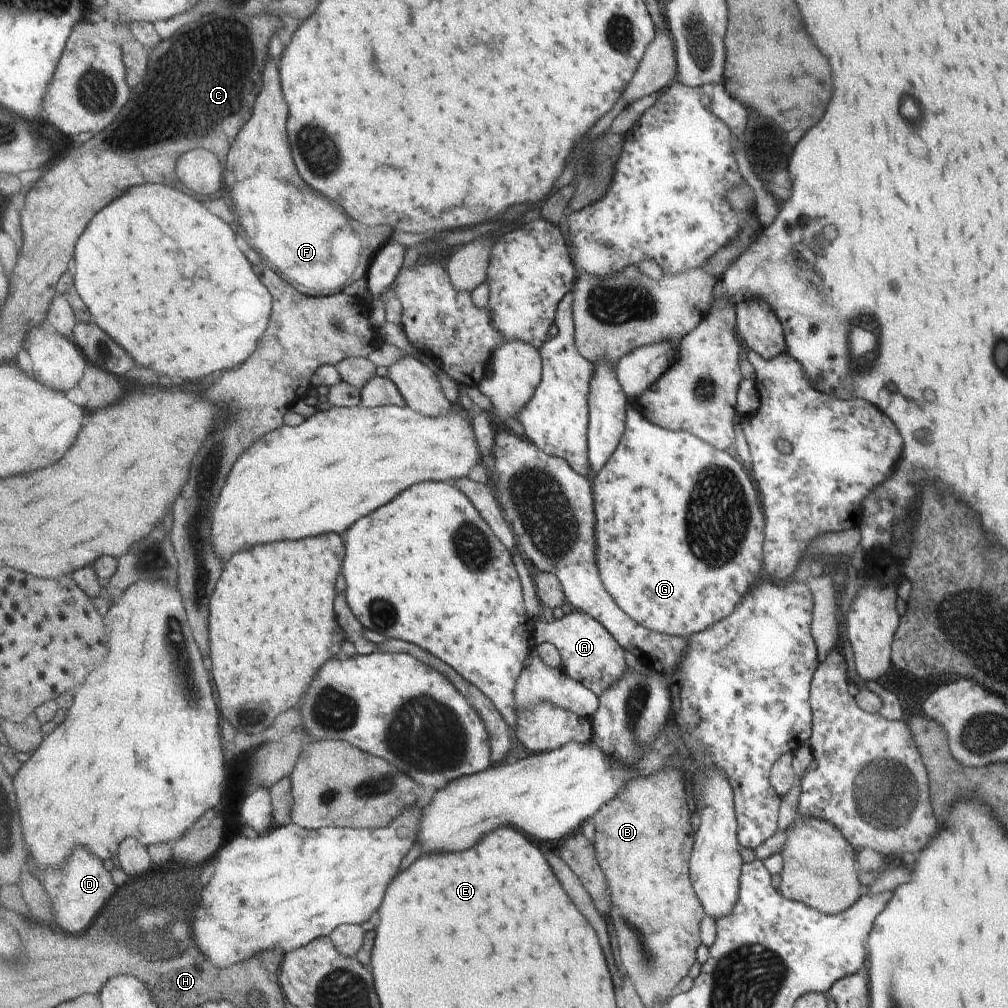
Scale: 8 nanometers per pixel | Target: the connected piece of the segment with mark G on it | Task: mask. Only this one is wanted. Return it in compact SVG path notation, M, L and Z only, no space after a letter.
M628 404L626 413L628 419L620 445L609 462L591 478L596 502L598 568L606 589L631 618L637 618L638 623L649 627L652 631L687 638L693 632L699 633L722 618L728 617L740 604L749 588L757 582L755 576L762 568L761 544L764 539L763 532L761 532L764 529L764 516L761 516L761 512L759 512L757 490L755 484L751 484L745 470L741 468L741 464L737 464L729 454L719 452L716 447L709 446L709 443L703 442L696 435L685 431L669 432L669 430L649 422L649 419L646 419L639 410L631 408L630 404Z

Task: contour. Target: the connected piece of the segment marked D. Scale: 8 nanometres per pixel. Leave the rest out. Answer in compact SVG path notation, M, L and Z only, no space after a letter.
M76 849L61 871L43 871L35 864L28 865L27 869L31 870L47 889L52 900L52 910L63 932L76 935L85 932L95 922L107 900L111 900L111 896L117 892L112 872L88 849Z

